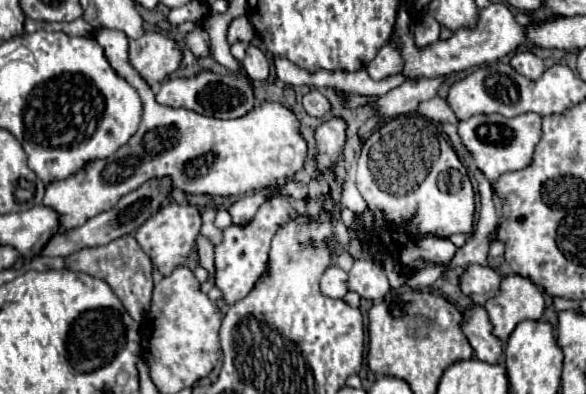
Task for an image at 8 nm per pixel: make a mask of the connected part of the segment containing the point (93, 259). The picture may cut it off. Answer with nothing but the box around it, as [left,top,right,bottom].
[66,236,154,322]

